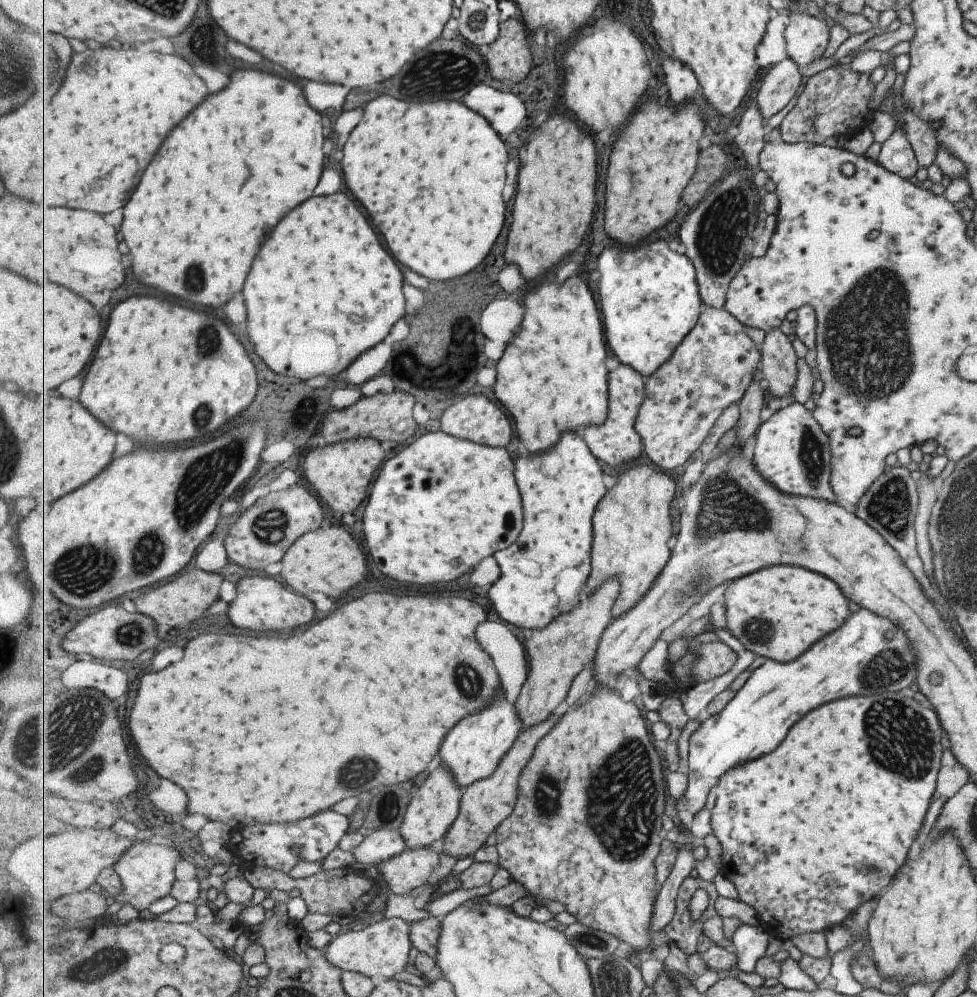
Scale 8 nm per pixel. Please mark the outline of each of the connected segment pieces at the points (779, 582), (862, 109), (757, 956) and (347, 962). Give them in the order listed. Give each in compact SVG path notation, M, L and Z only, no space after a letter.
M770 566L735 579L725 590L725 607L727 629L758 656L765 656L780 663L798 659L801 653L816 644L820 638L837 630L841 622L850 617L847 600L831 580L793 566Z
M839 64L810 76L801 88L796 105L779 126L781 140L823 145L829 137L851 138L859 130L868 128L872 121L873 112L868 104L874 86L870 81L870 73L859 74L850 68L841 68Z
M741 925L735 936L731 938L733 953L736 955L735 967L742 972L756 972L756 964L767 954L767 944L771 933L764 927Z
M395 917L384 919L360 931L347 931L333 940L326 948L326 954L329 962L335 966L379 981L393 979L397 972L404 970L407 960L409 960L411 947L413 947L411 925L407 924L405 920Z

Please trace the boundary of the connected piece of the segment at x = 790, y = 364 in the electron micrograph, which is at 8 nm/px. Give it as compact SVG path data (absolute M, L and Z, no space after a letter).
M779 328L766 334L761 344L761 378L773 398L780 398L783 404L795 401L794 388L797 384L797 354L789 339Z

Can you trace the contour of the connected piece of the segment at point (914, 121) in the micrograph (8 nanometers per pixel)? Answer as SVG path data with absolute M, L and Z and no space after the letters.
M911 111L902 114L907 142L912 148L918 168L927 168L934 161L936 153L935 125L921 120Z

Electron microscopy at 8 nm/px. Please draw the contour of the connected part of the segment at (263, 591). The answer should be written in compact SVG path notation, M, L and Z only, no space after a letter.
M267 574L264 576L244 576L238 586L237 598L230 604L227 615L231 622L243 630L253 632L277 632L277 630L291 630L297 626L305 626L315 620L317 612L311 600L299 594L291 594L291 588L279 584Z

